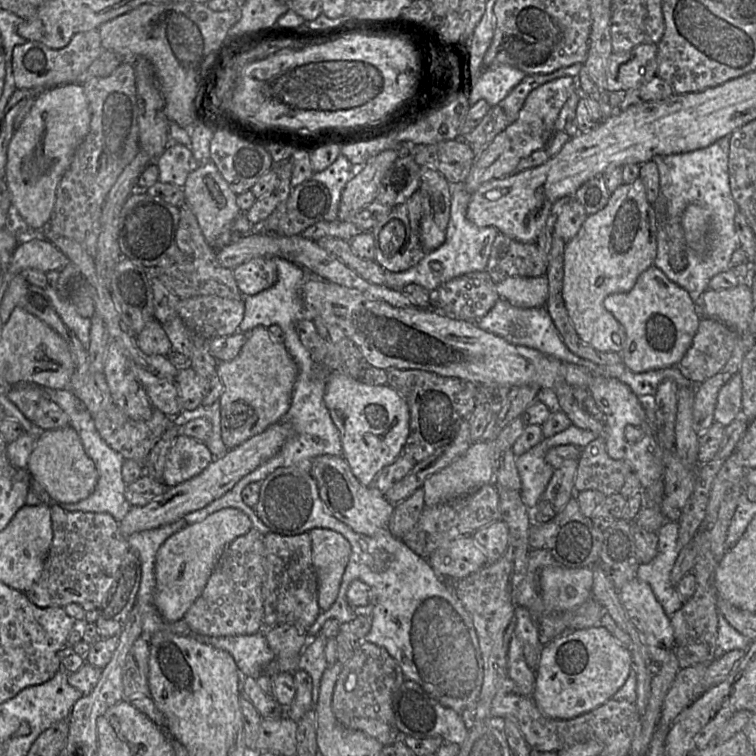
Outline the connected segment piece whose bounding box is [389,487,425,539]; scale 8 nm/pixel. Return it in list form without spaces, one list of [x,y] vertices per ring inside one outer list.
[[[423,487],[418,488],[407,499],[395,504],[389,521],[390,532],[400,539],[415,526],[425,507],[425,492]]]

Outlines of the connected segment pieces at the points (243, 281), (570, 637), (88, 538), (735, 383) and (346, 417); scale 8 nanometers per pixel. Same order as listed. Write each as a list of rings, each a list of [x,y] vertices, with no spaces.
[[[270,257],[253,258],[232,271],[243,296],[258,294],[274,285],[278,279],[277,266]]]
[[[595,625],[591,628],[566,631],[543,646],[532,697],[545,716],[559,720],[573,719],[595,710],[612,699],[625,684],[632,666],[630,650],[619,643],[605,627]]]
[[[59,504],[50,507],[53,538],[42,572],[24,593],[40,608],[75,602],[85,612],[97,610],[110,589],[124,554],[128,539],[119,529],[119,522],[108,513],[67,511]]]
[[[734,374],[719,390],[714,421],[723,427],[729,425],[742,410],[742,378]]]
[[[339,370],[329,372],[323,400],[340,433],[343,456],[352,473],[362,485],[373,485],[379,473],[403,452],[410,424],[406,402],[387,384],[367,384]]]

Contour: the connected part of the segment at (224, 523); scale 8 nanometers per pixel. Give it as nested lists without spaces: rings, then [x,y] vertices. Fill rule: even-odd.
[[[223,508],[201,522],[188,524],[163,542],[155,557],[156,587],[153,601],[165,620],[176,622],[183,619],[186,611],[202,594],[225,548],[252,528],[251,520],[243,511]]]

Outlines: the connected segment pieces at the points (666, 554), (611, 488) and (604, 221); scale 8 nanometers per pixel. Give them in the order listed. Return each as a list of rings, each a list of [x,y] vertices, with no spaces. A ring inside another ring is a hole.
[[[665,521],[657,532],[657,554],[647,564],[640,564],[636,579],[647,583],[662,606],[665,614],[671,618],[684,605],[676,587],[671,584],[670,574],[679,556],[677,522]]]
[[[597,436],[582,448],[574,489],[576,493],[597,490],[608,497],[620,493],[630,473],[631,465],[625,460],[612,459],[606,451],[604,437]]]
[[[639,177],[631,184],[620,185],[611,194],[606,206],[588,215],[578,233],[566,243],[562,288],[564,304],[578,336],[596,350],[622,352],[626,341],[625,330],[605,308],[604,299],[609,294],[629,292],[640,274],[654,265],[657,256],[657,237],[656,214],[647,199],[645,186]]]

